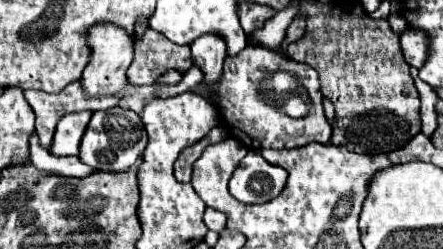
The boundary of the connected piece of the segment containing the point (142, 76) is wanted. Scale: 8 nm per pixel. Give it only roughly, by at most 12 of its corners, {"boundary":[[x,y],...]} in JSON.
{"boundary":[[152,28],[136,40],[128,82],[154,84],[194,66],[190,46]]}

